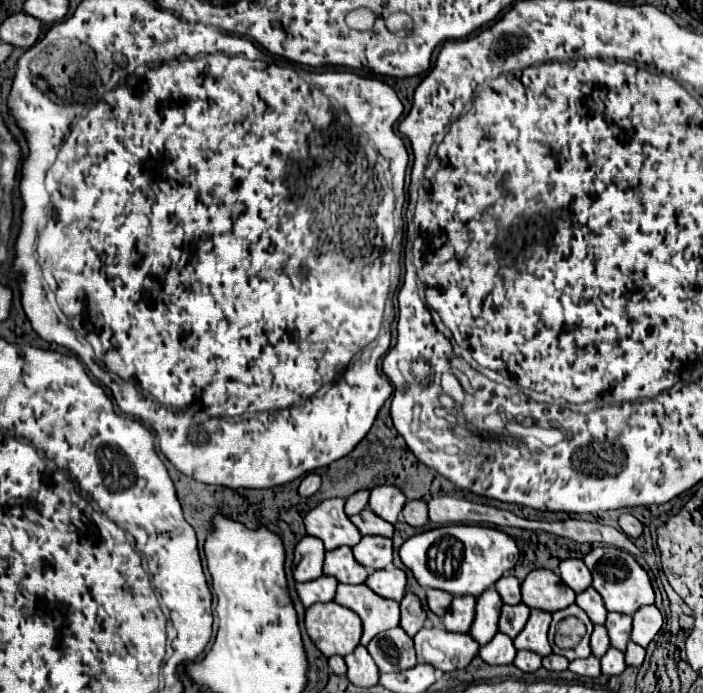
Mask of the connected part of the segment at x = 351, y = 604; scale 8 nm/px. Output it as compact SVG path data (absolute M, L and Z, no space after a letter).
M339 584L335 602L355 610L361 616L363 620L361 644L365 646L375 634L399 626L401 620L399 602L371 592L367 584Z

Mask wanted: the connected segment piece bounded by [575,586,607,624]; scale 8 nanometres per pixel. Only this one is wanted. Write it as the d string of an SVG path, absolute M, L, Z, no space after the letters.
M589 586L589 588L583 590L581 594L577 594L575 604L581 606L581 608L587 612L587 616L593 620L593 624L603 624L603 622L605 622L607 610L605 610L605 606L603 606L601 594L599 594L593 586Z

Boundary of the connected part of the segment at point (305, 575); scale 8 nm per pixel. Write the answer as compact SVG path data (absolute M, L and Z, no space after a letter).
M305 536L295 546L295 558L293 558L293 578L297 582L315 580L323 574L323 558L325 558L325 546L315 536Z

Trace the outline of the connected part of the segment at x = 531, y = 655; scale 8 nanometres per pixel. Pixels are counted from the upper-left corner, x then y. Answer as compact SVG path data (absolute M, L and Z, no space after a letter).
M519 650L513 664L523 672L535 672L541 666L541 656L531 650Z

